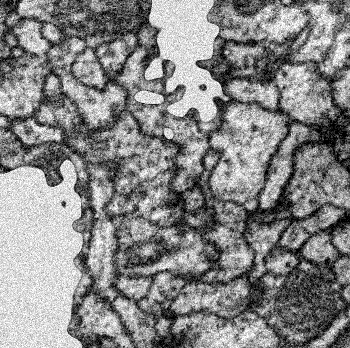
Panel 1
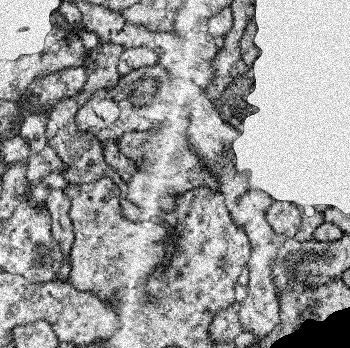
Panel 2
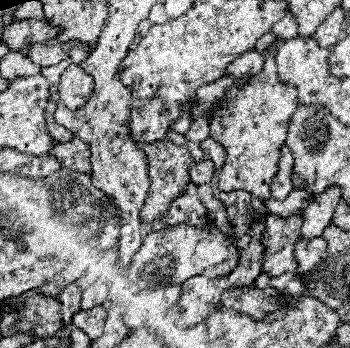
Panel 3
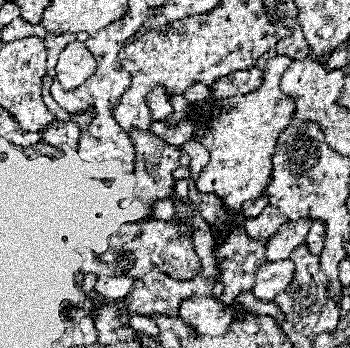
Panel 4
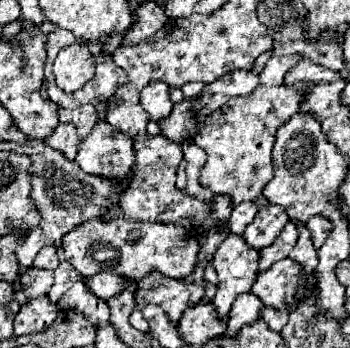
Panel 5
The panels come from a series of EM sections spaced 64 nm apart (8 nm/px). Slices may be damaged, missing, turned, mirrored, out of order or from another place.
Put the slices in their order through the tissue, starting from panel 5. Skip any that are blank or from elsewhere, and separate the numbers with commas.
5, 4, 3, 2, 1

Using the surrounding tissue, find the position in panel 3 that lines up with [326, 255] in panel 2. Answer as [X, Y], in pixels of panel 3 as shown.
[52, 38]

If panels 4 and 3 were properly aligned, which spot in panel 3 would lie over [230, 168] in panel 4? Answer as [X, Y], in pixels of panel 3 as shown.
[245, 158]

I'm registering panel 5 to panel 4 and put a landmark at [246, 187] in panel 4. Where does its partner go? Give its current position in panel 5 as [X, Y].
[246, 187]

